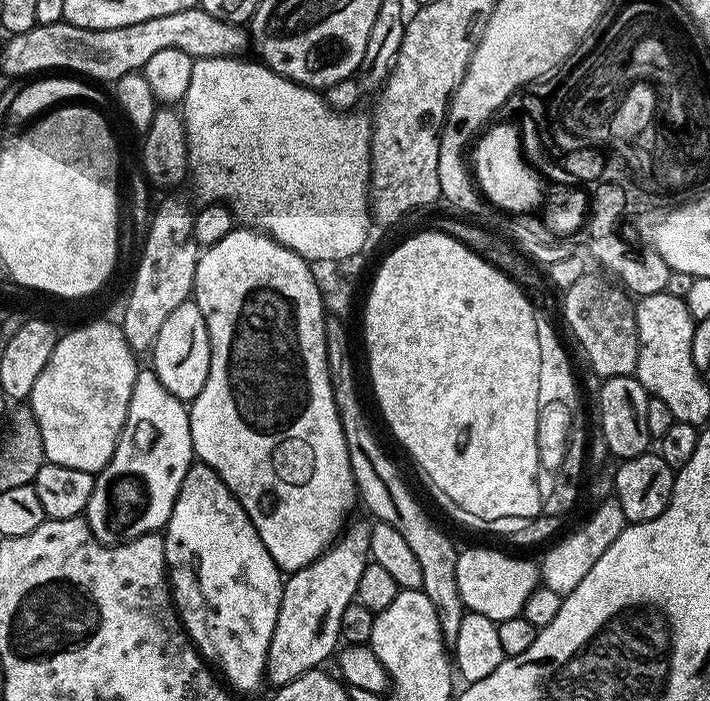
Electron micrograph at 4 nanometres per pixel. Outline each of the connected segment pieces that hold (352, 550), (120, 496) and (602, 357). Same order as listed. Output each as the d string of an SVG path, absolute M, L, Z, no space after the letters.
M350 524L317 560L285 579L282 606L278 610L278 622L268 647L266 680L269 685L289 684L310 669L320 668L323 660L337 651L341 643L342 613L355 601L358 578L362 578L370 546L369 525Z
M151 367L139 369L134 378L134 390L130 390L130 406L126 410L126 422L122 434L114 446L110 462L101 472L95 473L94 490L90 490L90 502L86 509L86 519L94 538L109 546L125 544L139 536L160 532L167 524L188 467L194 462L192 439L190 438L189 405L174 398Z
M586 274L578 278L574 286L563 289L564 320L568 323L569 330L576 335L589 366L600 375L600 378L630 376L635 373L638 366L640 345L636 306L633 297L619 283L600 276Z

